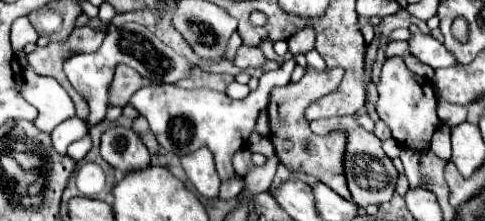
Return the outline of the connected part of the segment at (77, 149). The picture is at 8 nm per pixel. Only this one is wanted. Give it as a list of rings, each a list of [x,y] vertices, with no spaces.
[[[87,133],[83,139],[79,139],[79,141],[75,141],[75,143],[69,145],[67,155],[69,155],[71,159],[75,159],[75,161],[81,161],[81,159],[89,153],[89,149],[91,149],[91,137],[89,137],[89,133]]]

